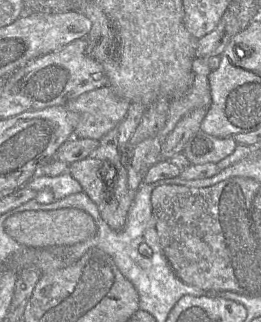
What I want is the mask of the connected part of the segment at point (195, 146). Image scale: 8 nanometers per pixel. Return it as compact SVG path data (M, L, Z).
M200 130L186 142L182 154L191 164L218 163L232 154L236 146L233 137L218 138Z

